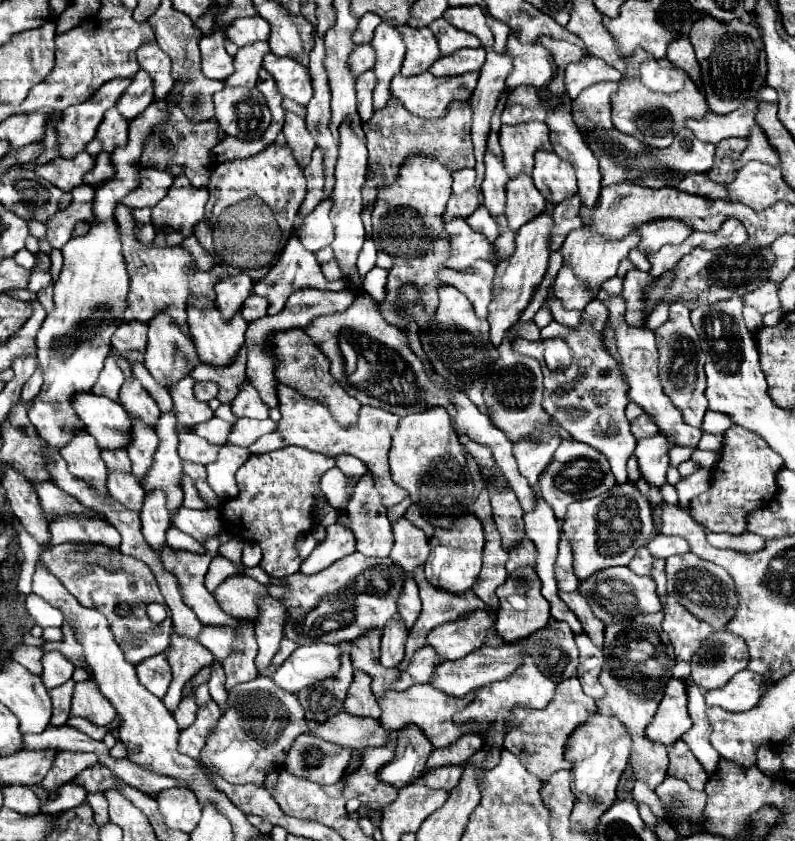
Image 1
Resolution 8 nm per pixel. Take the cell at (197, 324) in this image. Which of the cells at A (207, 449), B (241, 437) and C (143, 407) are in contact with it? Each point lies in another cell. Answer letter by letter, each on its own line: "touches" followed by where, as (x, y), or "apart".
A: apart
B: apart
C: apart

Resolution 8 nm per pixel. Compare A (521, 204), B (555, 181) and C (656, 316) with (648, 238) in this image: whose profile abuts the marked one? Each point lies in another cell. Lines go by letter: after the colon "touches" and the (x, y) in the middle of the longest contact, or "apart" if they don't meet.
A: apart
B: apart
C: apart

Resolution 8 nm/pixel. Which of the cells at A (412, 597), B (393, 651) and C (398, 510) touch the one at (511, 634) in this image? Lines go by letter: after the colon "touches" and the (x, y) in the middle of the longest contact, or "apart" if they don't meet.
A: apart
B: apart
C: apart

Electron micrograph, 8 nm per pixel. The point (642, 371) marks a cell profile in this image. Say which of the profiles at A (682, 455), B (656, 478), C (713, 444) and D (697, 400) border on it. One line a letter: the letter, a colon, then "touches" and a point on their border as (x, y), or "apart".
A: touches (684, 446)
B: touches (666, 438)
C: touches (699, 439)
D: touches (663, 389)

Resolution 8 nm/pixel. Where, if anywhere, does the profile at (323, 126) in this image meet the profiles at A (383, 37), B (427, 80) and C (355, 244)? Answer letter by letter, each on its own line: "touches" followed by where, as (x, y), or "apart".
A: apart
B: apart
C: touches (334, 168)

